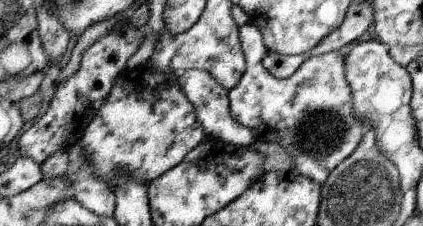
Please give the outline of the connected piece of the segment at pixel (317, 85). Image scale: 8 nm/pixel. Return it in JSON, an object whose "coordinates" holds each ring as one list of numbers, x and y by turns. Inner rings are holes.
{"coordinates":[[244,24,241,27,241,40,244,46,244,56,248,66,245,75,241,77,236,88,229,90,230,109,233,117,241,122,242,126,248,126,258,134,262,141,280,143,290,157,294,159,297,173,309,177,322,185,333,169,342,163,357,148,365,133,371,129,371,125,358,118,353,110,353,93,346,81,345,56,338,50,312,56,302,62,301,67,284,80,278,79,262,65,266,53,270,49,266,47,265,35,253,24]]}

